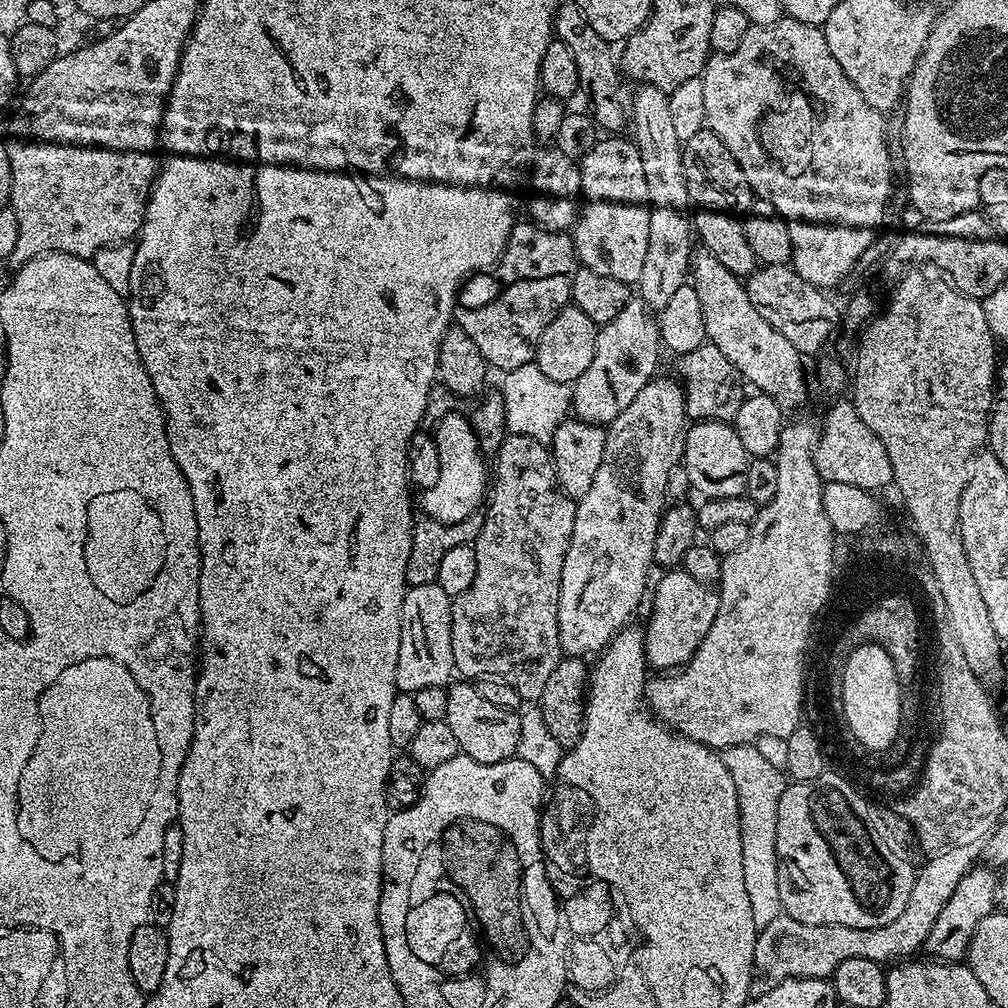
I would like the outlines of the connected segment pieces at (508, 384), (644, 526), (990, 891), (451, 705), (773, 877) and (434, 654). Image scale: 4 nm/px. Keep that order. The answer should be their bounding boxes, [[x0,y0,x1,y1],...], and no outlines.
[[500,361,571,446],[558,378,690,658],[922,866,998,962],[444,682,520,764],[723,744,786,930],[396,584,456,694]]

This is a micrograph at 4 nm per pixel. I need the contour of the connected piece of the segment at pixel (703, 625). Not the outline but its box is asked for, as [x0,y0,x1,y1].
[644,570,720,670]

